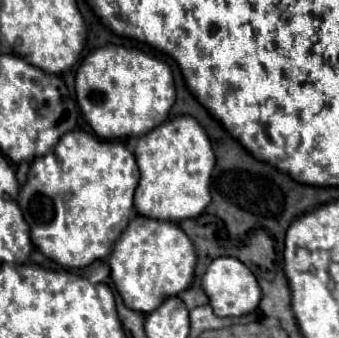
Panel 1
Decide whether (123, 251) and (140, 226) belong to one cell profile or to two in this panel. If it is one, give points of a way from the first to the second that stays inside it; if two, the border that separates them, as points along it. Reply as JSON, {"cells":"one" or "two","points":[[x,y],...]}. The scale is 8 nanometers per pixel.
{"cells":"one","points":[[126,241]]}

